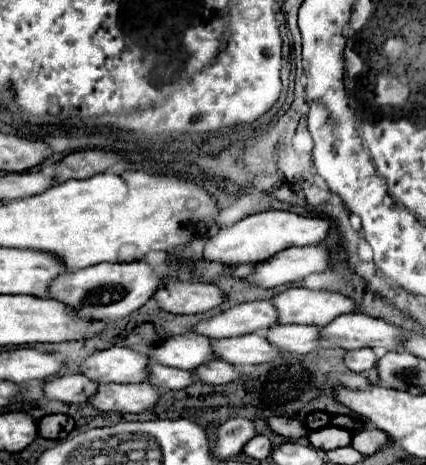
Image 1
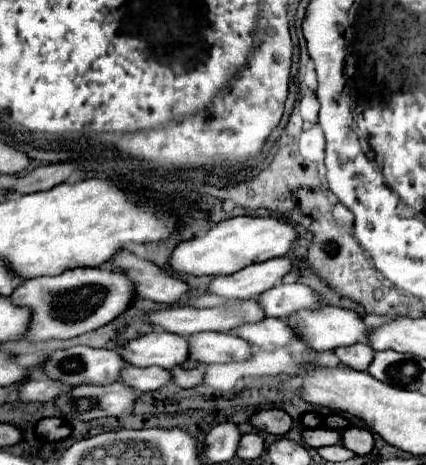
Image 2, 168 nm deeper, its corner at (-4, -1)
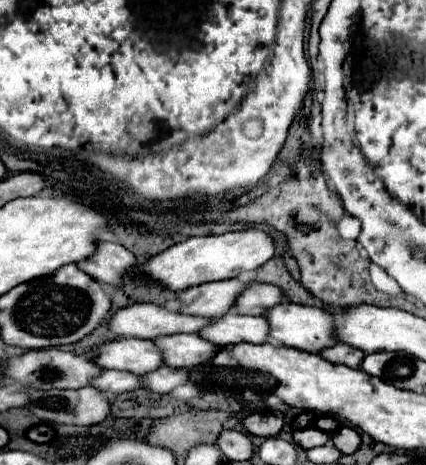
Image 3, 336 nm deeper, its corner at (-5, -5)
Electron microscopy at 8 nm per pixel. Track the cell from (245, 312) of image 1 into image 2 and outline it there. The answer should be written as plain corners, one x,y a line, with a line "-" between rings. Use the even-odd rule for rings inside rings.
244,301
234,307
212,307
212,309
194,309
194,307
170,307
162,311
152,311
148,321
154,327
164,331
188,337
202,331
234,331
238,325
258,323
266,315
262,313
260,303

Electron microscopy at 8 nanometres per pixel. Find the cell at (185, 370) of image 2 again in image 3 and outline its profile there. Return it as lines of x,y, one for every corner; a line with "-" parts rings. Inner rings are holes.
167,365
155,369
153,373
141,375
143,389
149,389
153,393
169,393
177,385
183,385
187,379
189,379
189,373
185,373
181,369
171,369

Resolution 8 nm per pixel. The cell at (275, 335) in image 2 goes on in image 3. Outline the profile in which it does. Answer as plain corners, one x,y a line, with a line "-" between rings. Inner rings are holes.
227,313
215,319
207,329
199,331
205,341
215,341
215,345
229,343
265,343
269,335
269,325
263,317
247,317
237,313

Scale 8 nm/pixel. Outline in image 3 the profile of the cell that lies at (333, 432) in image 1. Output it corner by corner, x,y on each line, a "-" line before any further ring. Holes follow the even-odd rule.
307,427
307,429
297,429
293,431
293,439
299,447
303,449
311,449
311,447
319,447
325,445
329,441
329,433
319,431
317,427

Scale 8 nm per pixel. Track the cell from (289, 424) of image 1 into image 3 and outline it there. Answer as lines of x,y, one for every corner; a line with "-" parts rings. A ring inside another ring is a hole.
279,411
273,413
251,413
243,419
245,429
251,435
259,437
275,437
283,427
283,415

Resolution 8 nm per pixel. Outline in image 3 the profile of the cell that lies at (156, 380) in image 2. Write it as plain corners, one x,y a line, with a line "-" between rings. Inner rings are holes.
103,371
99,373
99,377
91,379
91,387
103,389
103,393
119,395
125,391
139,389
141,379
135,373
127,373
127,371

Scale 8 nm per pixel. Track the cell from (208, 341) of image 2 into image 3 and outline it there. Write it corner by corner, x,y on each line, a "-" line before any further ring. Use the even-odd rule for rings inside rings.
167,335
157,337
155,343
163,353
163,363
175,369
191,369
217,353
217,345
201,339
199,335

